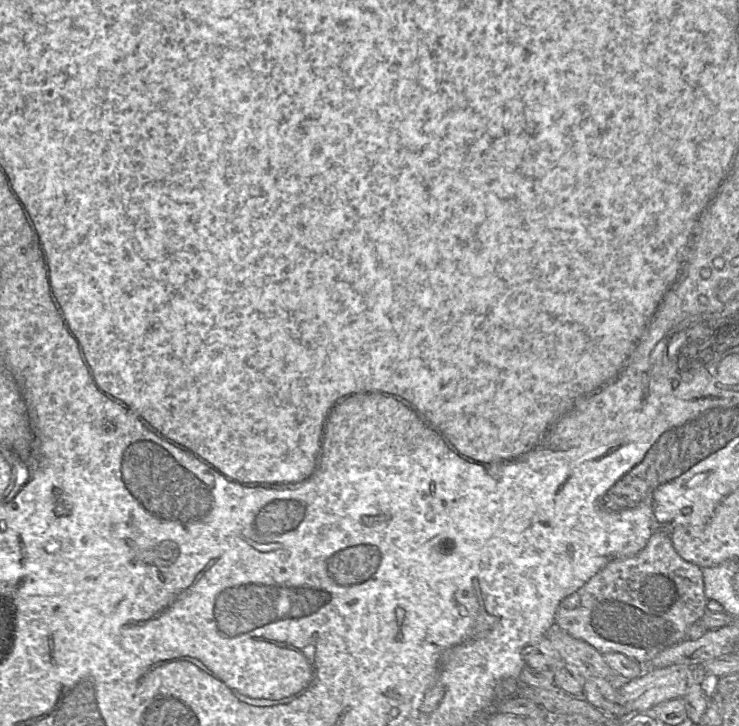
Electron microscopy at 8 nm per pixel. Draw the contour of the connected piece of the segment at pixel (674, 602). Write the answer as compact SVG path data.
M660 532L652 535L647 545L638 554L630 558L619 559L608 563L581 588L564 598L560 602L555 613L555 623L570 636L588 643L601 654L611 652L621 653L637 661L640 665L643 665L644 670L648 670L648 664L656 655L663 650L675 646L687 639L688 628L695 621L701 620L702 616L707 611L707 602L708 599L705 596L702 569L697 565L687 562L681 558L673 547L671 535Z

